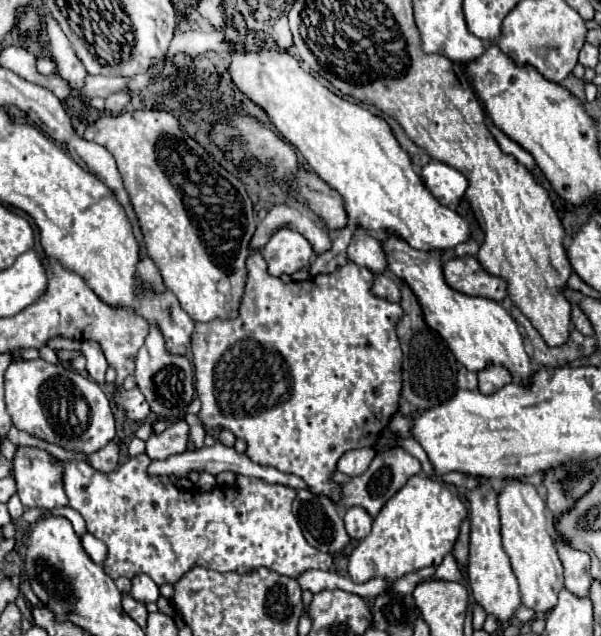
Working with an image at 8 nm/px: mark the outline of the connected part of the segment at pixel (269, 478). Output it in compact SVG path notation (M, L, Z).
M214 443L212 447L202 447L202 449L194 449L194 451L184 451L180 455L172 455L164 461L152 461L148 465L148 475L176 475L176 477L188 477L192 471L208 471L212 475L218 475L222 471L232 471L232 473L238 473L238 475L246 475L246 477L256 477L256 479L262 479L264 483L276 483L276 485L286 485L286 487L292 487L292 489L308 489L308 485L298 477L298 475L292 475L292 473L282 473L274 467L268 467L268 465L258 465L254 463L246 453L236 453L236 449L232 447L224 447L222 443Z

